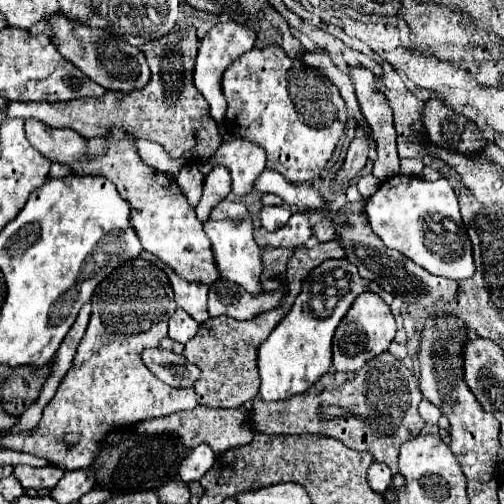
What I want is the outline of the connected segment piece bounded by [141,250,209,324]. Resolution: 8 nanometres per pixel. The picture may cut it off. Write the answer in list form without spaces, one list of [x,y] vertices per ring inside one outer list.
[[[143,250],[141,257],[167,274],[175,294],[175,302],[179,308],[183,308],[189,316],[193,316],[199,324],[203,324],[209,314],[207,314],[207,284],[197,284],[197,282],[187,282],[180,278],[172,269],[161,262],[156,256]]]

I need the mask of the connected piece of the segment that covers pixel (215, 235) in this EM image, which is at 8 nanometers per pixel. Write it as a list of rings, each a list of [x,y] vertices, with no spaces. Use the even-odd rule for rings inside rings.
[[[209,220],[205,224],[205,232],[211,240],[211,250],[213,250],[213,258],[217,262],[217,268],[221,272],[221,280],[235,282],[251,294],[261,294],[259,278],[263,272],[263,264],[261,264],[263,250],[255,242],[251,220],[245,220],[245,224],[233,224],[233,220],[225,220],[225,222]]]

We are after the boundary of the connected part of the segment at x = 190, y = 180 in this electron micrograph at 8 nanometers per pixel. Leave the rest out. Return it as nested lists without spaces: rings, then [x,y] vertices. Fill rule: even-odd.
[[[195,164],[185,166],[177,176],[177,184],[185,192],[191,208],[195,208],[199,204],[201,190],[203,190],[203,176],[201,176],[201,172],[197,172],[197,166]]]

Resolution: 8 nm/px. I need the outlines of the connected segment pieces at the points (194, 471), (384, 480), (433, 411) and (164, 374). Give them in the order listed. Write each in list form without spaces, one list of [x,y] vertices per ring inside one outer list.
[[[199,444],[181,464],[179,478],[183,482],[197,482],[215,462],[215,454],[207,444]]]
[[[371,464],[367,470],[367,482],[377,494],[385,494],[389,482],[391,482],[391,472],[383,464]]]
[[[421,400],[421,404],[418,407],[419,414],[425,418],[425,422],[429,422],[429,424],[437,424],[437,420],[441,418],[441,412],[439,412],[439,408],[437,406],[433,406],[429,400]]]
[[[147,348],[141,352],[143,364],[165,384],[175,388],[193,386],[199,378],[199,368],[189,364],[181,354],[173,354],[163,348]]]

